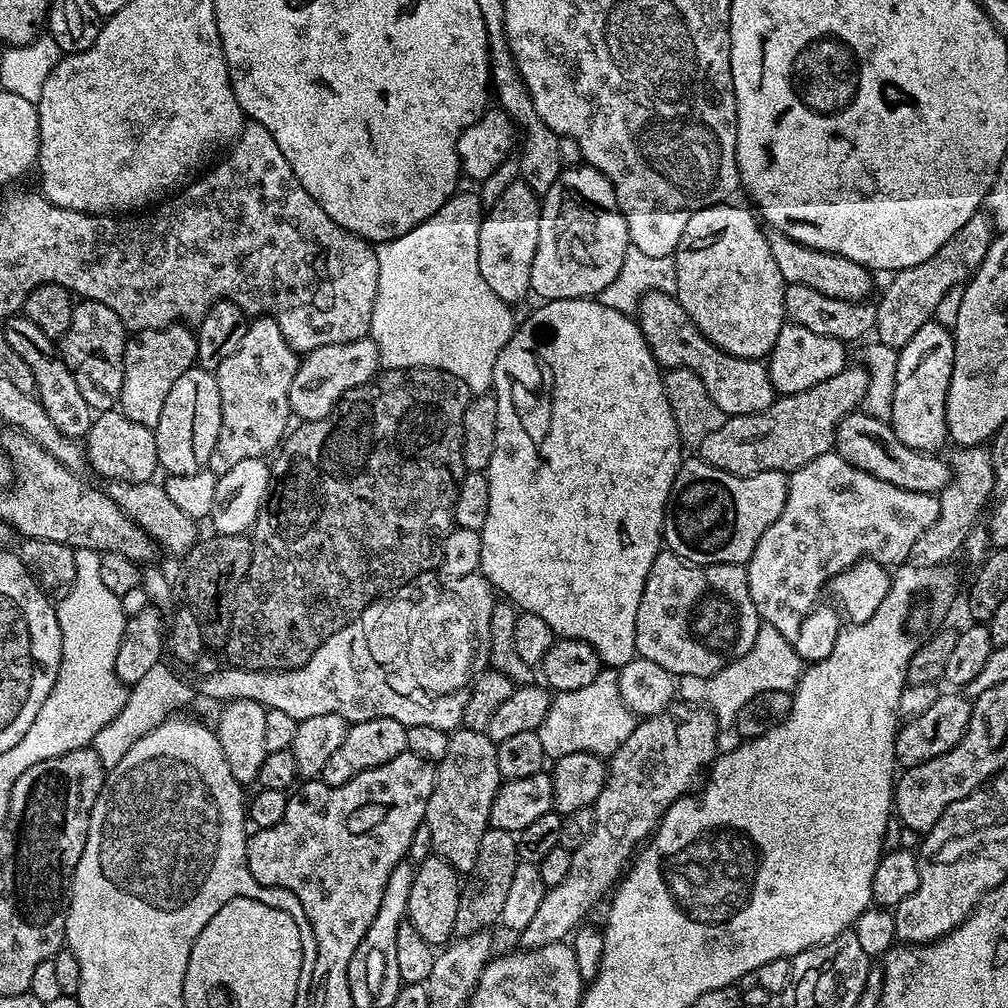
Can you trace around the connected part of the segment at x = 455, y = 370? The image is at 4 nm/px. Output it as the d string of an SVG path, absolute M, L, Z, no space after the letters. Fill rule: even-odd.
M460 190L456 195L451 196L433 216L426 218L426 222L414 226L414 230L393 240L385 240L375 245L378 258L378 290L374 298L370 338L378 346L380 363L384 368L441 368L454 374L454 378L462 378L462 382L466 382L466 386L473 394L484 394L491 389L494 378L494 362L498 362L498 354L502 354L506 342L510 342L508 316L513 313L513 309L502 298L498 298L498 294L494 294L494 290L490 290L490 286L480 286L482 270L478 270L478 234L480 233L481 219L482 201L479 195L475 191ZM468 280L470 280L470 302L462 302L462 292L464 292L464 286L468 290Z

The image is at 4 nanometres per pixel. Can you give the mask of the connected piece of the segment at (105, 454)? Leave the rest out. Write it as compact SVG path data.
M101 411L93 419L86 437L86 460L98 475L105 476L105 481L147 484L160 468L156 433L138 422L132 422L122 411Z

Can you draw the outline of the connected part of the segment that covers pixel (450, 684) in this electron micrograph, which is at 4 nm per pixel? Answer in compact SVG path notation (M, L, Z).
M483 575L474 576L453 576L439 588L436 584L424 584L425 582L413 582L403 584L401 588L395 592L385 595L383 598L376 600L367 608L362 610L362 614L358 614L347 624L342 630L338 630L330 638L326 638L326 642L322 642L322 646L318 646L318 650L314 650L314 654L300 668L286 668L283 672L246 672L241 671L239 674L237 669L231 666L221 667L214 674L203 677L198 685L199 695L202 697L209 696L212 700L220 700L219 702L227 702L229 700L257 700L259 704L263 704L265 708L277 708L283 710L284 713L290 714L290 718L294 718L297 722L306 718L314 718L314 714L338 714L343 720L352 724L358 722L366 722L370 718L394 718L394 722L402 722L406 726L438 726L438 730L451 733L455 729L459 729L462 724L462 716L459 711L451 712L450 705L456 705L457 709L462 710L468 701L467 693L474 683L474 677L477 675L478 667L476 663L483 661L488 654L488 639L492 631L490 630L490 614L494 603L494 589Z

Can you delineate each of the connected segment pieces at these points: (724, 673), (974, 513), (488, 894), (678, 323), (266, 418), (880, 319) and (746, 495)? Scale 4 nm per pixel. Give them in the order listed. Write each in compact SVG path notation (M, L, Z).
M761 623L758 634L754 638L754 646L746 650L736 660L732 660L722 670L718 670L707 679L700 678L695 681L692 688L691 699L699 702L711 712L721 729L731 729L738 718L738 710L754 698L754 694L762 694L766 690L782 690L792 692L800 680L802 661L796 653L793 641L786 639L774 626Z
M960 446L957 452L950 456L952 477L948 484L938 494L940 509L938 518L918 542L914 542L911 563L919 564L925 568L947 565L947 560L956 551L965 547L969 533L977 525L976 518L984 506L988 495L996 488L996 475L992 465L992 453L984 446Z
M488 827L478 844L477 860L460 893L456 932L467 934L488 930L500 924L500 915L506 906L506 893L510 891L510 881L518 863L516 836L506 830Z
M648 292L644 295L639 304L638 323L661 369L694 370L694 374L706 382L710 398L718 402L718 410L722 410L725 417L758 414L772 405L774 389L767 363L731 356L714 346L714 342L707 340L698 326L694 326L673 293Z
M261 316L249 323L246 338L242 338L242 346L238 346L238 350L234 350L234 354L230 354L230 358L226 358L226 362L216 368L214 375L222 402L222 422L218 442L210 454L206 468L217 478L226 474L226 470L234 470L238 462L264 460L279 449L290 428L288 420L292 416L292 407L288 391L300 362L301 357L290 346L290 342L286 342L282 330L278 330L278 322L274 322L269 316Z
M981 210L926 262L918 262L918 266L904 268L895 273L888 284L888 289L881 294L876 304L876 326L874 336L879 343L894 349L901 349L926 326L928 320L933 319L935 307L942 296L951 288L963 285L969 279L970 273L978 270L980 263L986 258L994 239L994 225L992 217L987 211Z
M685 459L672 483L668 495L668 509L664 511L663 543L667 551L681 556L689 564L707 566L709 564L747 565L749 558L758 546L758 538L766 534L770 526L782 514L782 506L786 506L788 493L788 476L782 472L759 472L753 476L735 476L726 470L718 470L705 460Z

